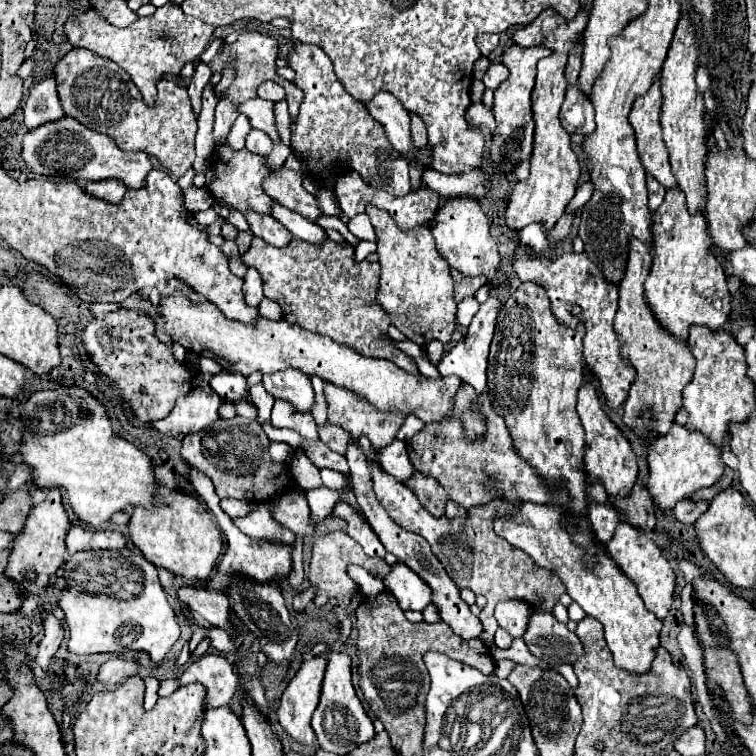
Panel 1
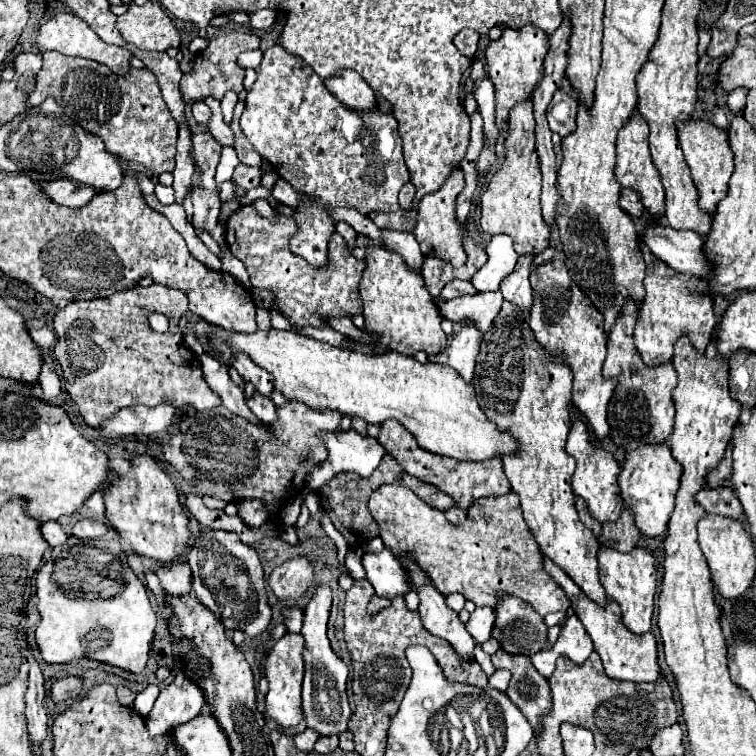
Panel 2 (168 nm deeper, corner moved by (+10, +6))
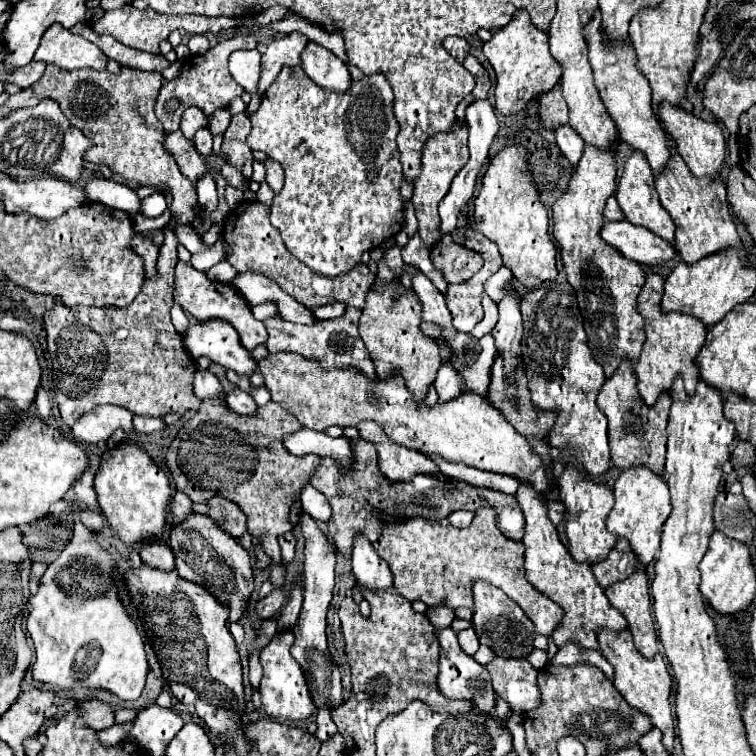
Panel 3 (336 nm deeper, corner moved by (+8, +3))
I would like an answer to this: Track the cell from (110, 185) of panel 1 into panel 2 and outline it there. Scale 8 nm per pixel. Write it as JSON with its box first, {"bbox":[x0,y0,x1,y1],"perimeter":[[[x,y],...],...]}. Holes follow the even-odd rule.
{"bbox":[37,178,95,208],"perimeter":[[[59,178],[59,180],[51,180],[51,182],[37,182],[37,184],[39,184],[39,190],[43,196],[47,196],[51,202],[55,202],[59,206],[67,206],[67,208],[81,208],[95,196],[95,188],[75,184],[73,180],[67,180],[67,178]]]}

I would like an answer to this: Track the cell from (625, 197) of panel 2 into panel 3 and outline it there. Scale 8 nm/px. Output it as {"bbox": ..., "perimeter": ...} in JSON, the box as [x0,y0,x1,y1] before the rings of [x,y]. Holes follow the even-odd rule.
{"bbox":[603,197,625,221],"perimeter":[[[609,197],[607,199],[607,205],[603,209],[603,215],[605,215],[607,221],[623,221],[625,219],[625,215],[623,215],[623,211],[621,211],[621,207],[619,207],[619,203],[617,203],[615,197]]]}

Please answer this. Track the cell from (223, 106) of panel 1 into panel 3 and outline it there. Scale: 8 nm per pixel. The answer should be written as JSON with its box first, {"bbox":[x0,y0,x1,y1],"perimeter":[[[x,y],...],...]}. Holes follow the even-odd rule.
{"bbox":[181,107,209,139],"perimeter":[[[189,107],[189,109],[185,109],[185,113],[181,117],[181,131],[183,131],[183,135],[187,135],[191,139],[191,135],[195,135],[195,131],[205,127],[207,123],[209,123],[209,119],[203,111],[199,111],[197,107]]]}

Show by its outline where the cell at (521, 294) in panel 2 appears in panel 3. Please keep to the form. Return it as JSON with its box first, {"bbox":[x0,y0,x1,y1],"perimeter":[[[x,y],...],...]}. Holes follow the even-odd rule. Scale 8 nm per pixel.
{"bbox":[493,293,523,383],"perimeter":[[[507,293],[499,303],[499,321],[493,327],[495,347],[497,353],[505,361],[505,377],[507,383],[513,381],[513,367],[519,363],[519,341],[523,333],[523,319],[521,319],[521,297]]]}

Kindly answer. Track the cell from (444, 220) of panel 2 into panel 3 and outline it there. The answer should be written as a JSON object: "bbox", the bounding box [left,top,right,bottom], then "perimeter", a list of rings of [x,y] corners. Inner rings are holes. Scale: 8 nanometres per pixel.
{"bbox":[411,121,469,249],"perimeter":[[[463,121],[453,133],[437,133],[433,135],[425,147],[423,147],[423,171],[415,181],[415,193],[411,203],[415,205],[417,211],[417,221],[419,221],[419,237],[421,241],[433,249],[441,243],[443,233],[439,231],[439,213],[437,205],[439,201],[447,195],[453,177],[463,169],[463,165],[469,159],[469,147],[467,147],[467,121]]]}

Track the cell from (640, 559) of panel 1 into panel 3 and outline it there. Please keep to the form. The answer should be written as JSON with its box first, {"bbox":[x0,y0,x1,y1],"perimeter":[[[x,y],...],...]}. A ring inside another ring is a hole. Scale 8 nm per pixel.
{"bbox":[605,571,657,657],"perimeter":[[[635,571],[635,575],[629,575],[629,579],[613,583],[605,589],[605,595],[627,619],[635,647],[641,651],[641,655],[653,657],[657,653],[657,633],[651,615],[651,595],[645,571]]]}

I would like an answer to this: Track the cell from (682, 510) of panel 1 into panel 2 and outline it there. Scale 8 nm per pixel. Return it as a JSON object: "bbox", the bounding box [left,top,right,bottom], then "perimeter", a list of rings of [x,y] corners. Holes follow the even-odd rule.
{"bbox":[697,486,745,522],"perimeter":[[[721,486],[721,488],[705,488],[697,494],[697,502],[709,512],[709,514],[719,514],[733,518],[737,522],[745,522],[745,514],[741,508],[741,502],[737,500],[735,492],[731,486]]]}

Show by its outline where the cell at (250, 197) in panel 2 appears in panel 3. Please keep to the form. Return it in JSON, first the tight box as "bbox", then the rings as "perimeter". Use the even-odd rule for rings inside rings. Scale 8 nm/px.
{"bbox":[197,173,219,213],"perimeter":[[[209,173],[197,183],[197,195],[199,195],[199,205],[203,207],[203,211],[213,213],[219,207],[217,185],[215,185],[215,179]]]}

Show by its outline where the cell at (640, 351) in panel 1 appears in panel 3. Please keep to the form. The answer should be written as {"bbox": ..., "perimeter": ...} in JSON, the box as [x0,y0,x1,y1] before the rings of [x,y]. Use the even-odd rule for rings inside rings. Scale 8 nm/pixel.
{"bbox":[597,359,671,473],"perimeter":[[[627,359],[619,363],[617,371],[607,377],[603,383],[599,397],[597,397],[599,409],[607,415],[609,419],[609,447],[611,447],[611,461],[619,469],[627,469],[633,465],[647,465],[649,469],[661,473],[663,471],[663,459],[665,459],[665,445],[667,445],[667,415],[671,407],[671,397],[669,393],[663,391],[663,395],[657,399],[653,407],[647,407],[643,399],[639,399],[639,389],[637,389],[637,377],[635,369]]]}

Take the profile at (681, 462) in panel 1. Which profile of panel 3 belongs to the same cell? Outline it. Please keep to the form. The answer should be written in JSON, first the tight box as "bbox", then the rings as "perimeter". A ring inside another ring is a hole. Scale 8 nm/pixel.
{"bbox":[607,465,671,563],"perimeter":[[[639,465],[639,467],[623,469],[619,479],[615,481],[613,491],[615,491],[615,507],[607,517],[607,529],[617,537],[627,537],[635,555],[643,563],[649,563],[659,549],[661,529],[671,513],[667,481],[663,479],[663,475],[651,471],[649,467]]]}

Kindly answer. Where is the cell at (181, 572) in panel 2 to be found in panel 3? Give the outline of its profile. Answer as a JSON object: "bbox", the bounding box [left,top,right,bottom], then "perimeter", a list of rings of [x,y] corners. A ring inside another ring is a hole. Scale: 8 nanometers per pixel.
{"bbox":[141,541,175,571],"perimeter":[[[153,541],[151,545],[141,549],[141,559],[145,565],[161,571],[173,571],[175,569],[175,555],[169,549],[165,541]]]}

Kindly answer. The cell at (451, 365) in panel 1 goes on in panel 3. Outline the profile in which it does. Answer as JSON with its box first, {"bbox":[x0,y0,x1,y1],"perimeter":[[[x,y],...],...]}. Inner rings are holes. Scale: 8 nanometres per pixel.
{"bbox":[435,359,465,401],"perimeter":[[[449,359],[447,363],[441,365],[441,369],[437,373],[437,379],[435,379],[435,389],[437,389],[439,401],[449,401],[465,389],[463,387],[463,375],[455,367],[453,359]]]}

